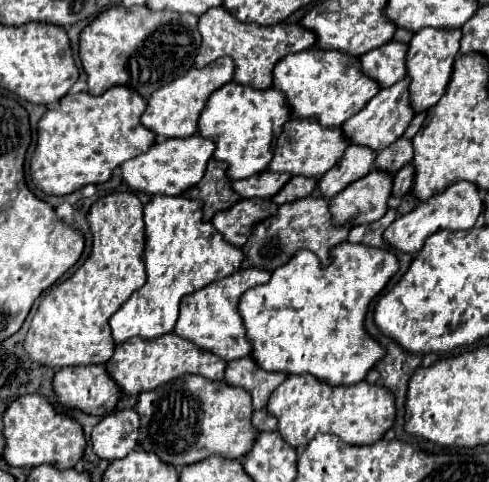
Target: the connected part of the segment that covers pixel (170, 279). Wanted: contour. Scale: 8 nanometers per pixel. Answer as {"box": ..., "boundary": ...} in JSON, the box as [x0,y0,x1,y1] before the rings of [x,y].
{"box":[110,196,244,344],"boundary":[[[154,196],[144,206],[144,232],[146,242],[142,262],[146,266],[146,284],[110,318],[112,338],[116,344],[124,344],[134,336],[152,340],[172,332],[178,318],[180,298],[218,278],[234,274],[244,260],[240,248],[226,244],[212,224],[202,222],[202,204],[198,204],[198,200],[182,196]]]}

